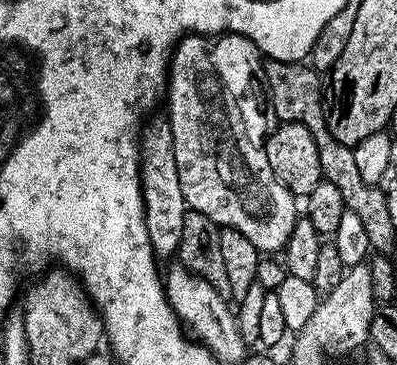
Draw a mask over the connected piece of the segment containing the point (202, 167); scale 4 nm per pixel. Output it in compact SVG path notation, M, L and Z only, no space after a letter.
M237 33L184 37L170 54L167 97L166 120L172 128L174 163L178 163L178 183L182 183L189 210L206 215L221 227L242 231L261 254L279 254L294 231L298 201L270 171L270 159L266 159L264 143L270 132L268 117L270 121L273 112L260 48L249 37Z

